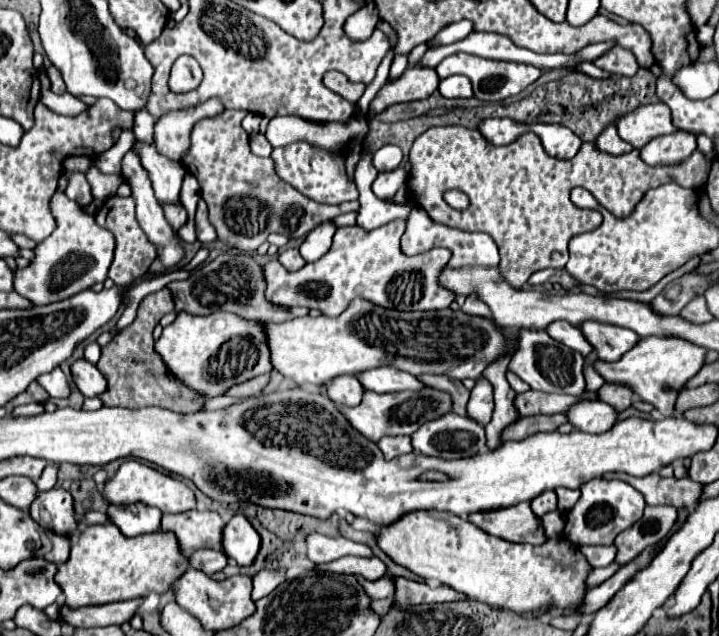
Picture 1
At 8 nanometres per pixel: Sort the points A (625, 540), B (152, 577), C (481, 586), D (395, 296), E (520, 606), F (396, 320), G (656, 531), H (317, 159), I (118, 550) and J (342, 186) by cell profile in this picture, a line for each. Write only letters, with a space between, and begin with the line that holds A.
A G
B I
C E
D
F
H J

